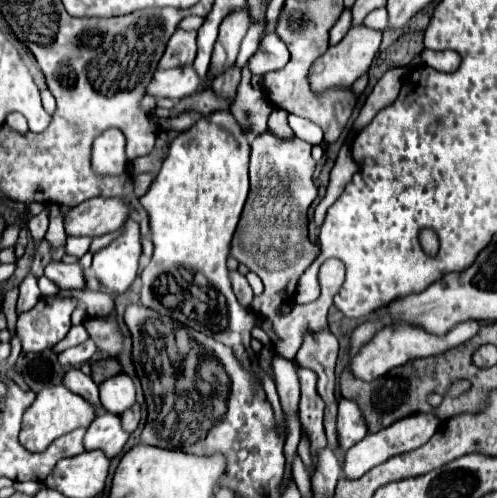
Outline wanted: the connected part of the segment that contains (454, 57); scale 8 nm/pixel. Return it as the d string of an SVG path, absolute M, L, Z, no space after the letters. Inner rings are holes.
M452 50L422 52L422 62L442 72L453 72L460 65L460 54Z

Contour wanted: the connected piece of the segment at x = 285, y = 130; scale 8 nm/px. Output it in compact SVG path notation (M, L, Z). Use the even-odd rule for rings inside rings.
M274 108L268 120L268 128L272 128L272 132L276 132L278 136L292 136L292 130L288 126L288 112L282 108Z

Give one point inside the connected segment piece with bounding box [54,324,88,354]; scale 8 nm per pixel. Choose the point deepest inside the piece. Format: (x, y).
(77, 335)

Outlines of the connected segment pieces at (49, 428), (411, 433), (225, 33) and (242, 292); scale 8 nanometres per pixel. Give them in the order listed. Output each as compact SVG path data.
M62 384L52 386L48 390L38 392L34 404L26 410L22 420L22 430L20 430L20 444L30 452L42 452L58 436L64 436L76 428L88 428L96 416L98 412L88 400L84 400L82 396L76 396L74 392L68 392Z
M416 414L416 416L408 416L404 420L398 420L396 424L376 432L376 434L366 434L358 444L354 444L346 454L344 454L344 464L342 464L342 472L348 480L358 480L360 476L364 476L370 468L386 462L388 458L396 456L396 454L404 454L410 450L416 450L420 446L424 446L440 428L440 420L436 420L436 416L424 416L424 414Z
M242 6L240 10L224 16L220 24L220 34L214 46L214 54L212 54L212 64L210 64L212 76L218 76L222 70L230 68L236 62L240 42L252 24L252 18L248 14L250 14L248 6Z
M230 270L230 280L232 280L232 290L234 290L238 302L240 302L242 306L248 306L248 304L252 302L252 296L254 296L254 294L252 294L252 288L250 288L246 276L242 276L242 274L236 272L236 270Z

